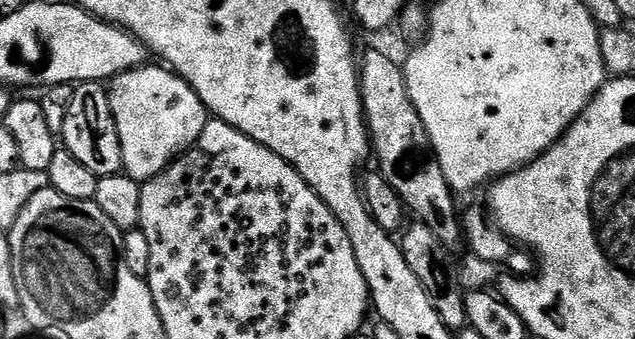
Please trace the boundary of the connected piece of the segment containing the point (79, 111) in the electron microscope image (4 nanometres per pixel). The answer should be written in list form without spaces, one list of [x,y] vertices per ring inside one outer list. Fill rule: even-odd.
[[[83,81],[76,86],[73,98],[65,109],[65,118],[59,125],[59,137],[63,147],[87,167],[98,179],[122,172],[123,147],[119,143],[119,131],[111,111],[106,86],[99,81]]]

